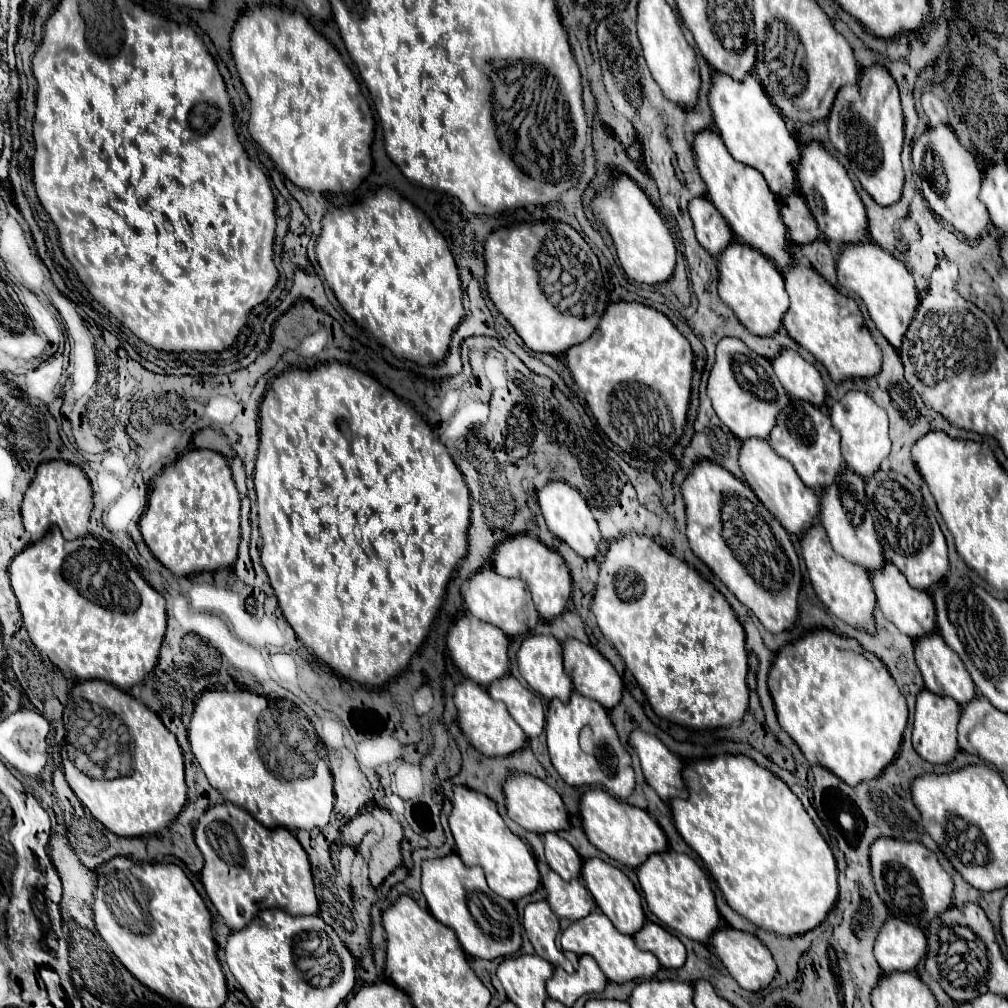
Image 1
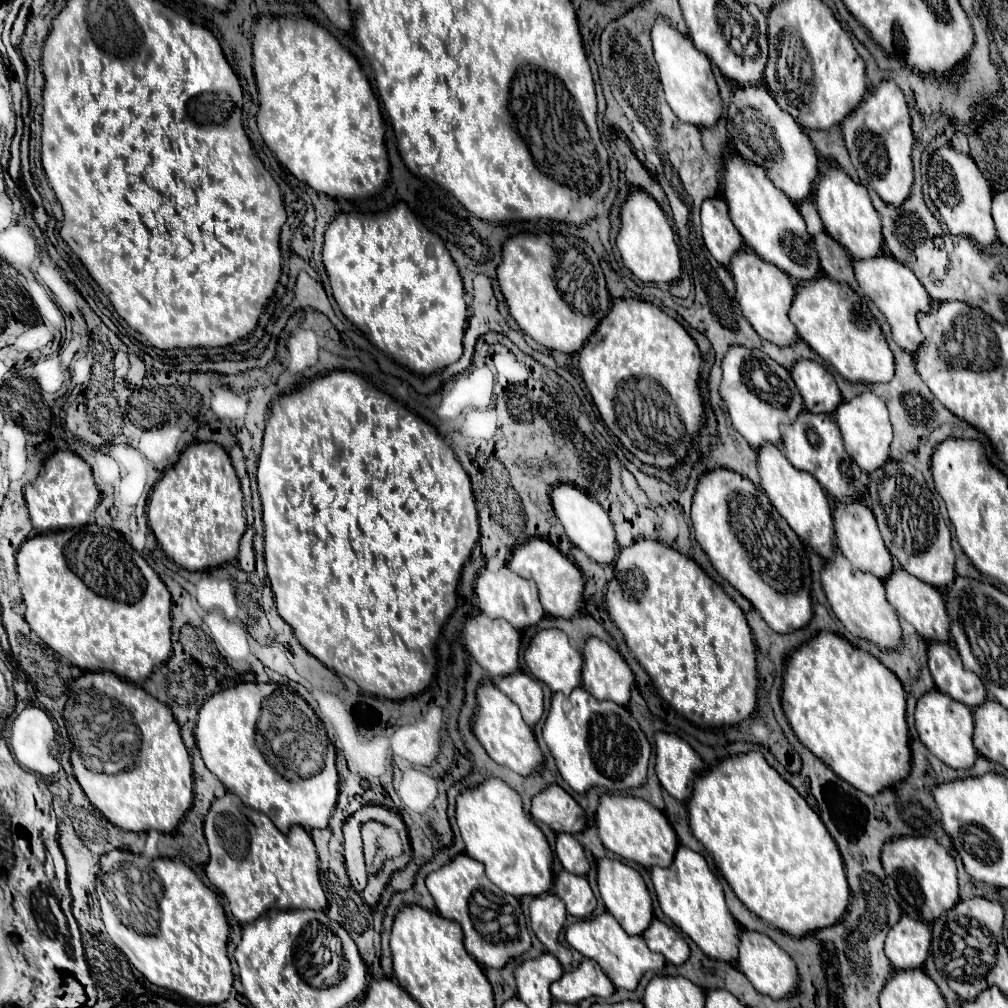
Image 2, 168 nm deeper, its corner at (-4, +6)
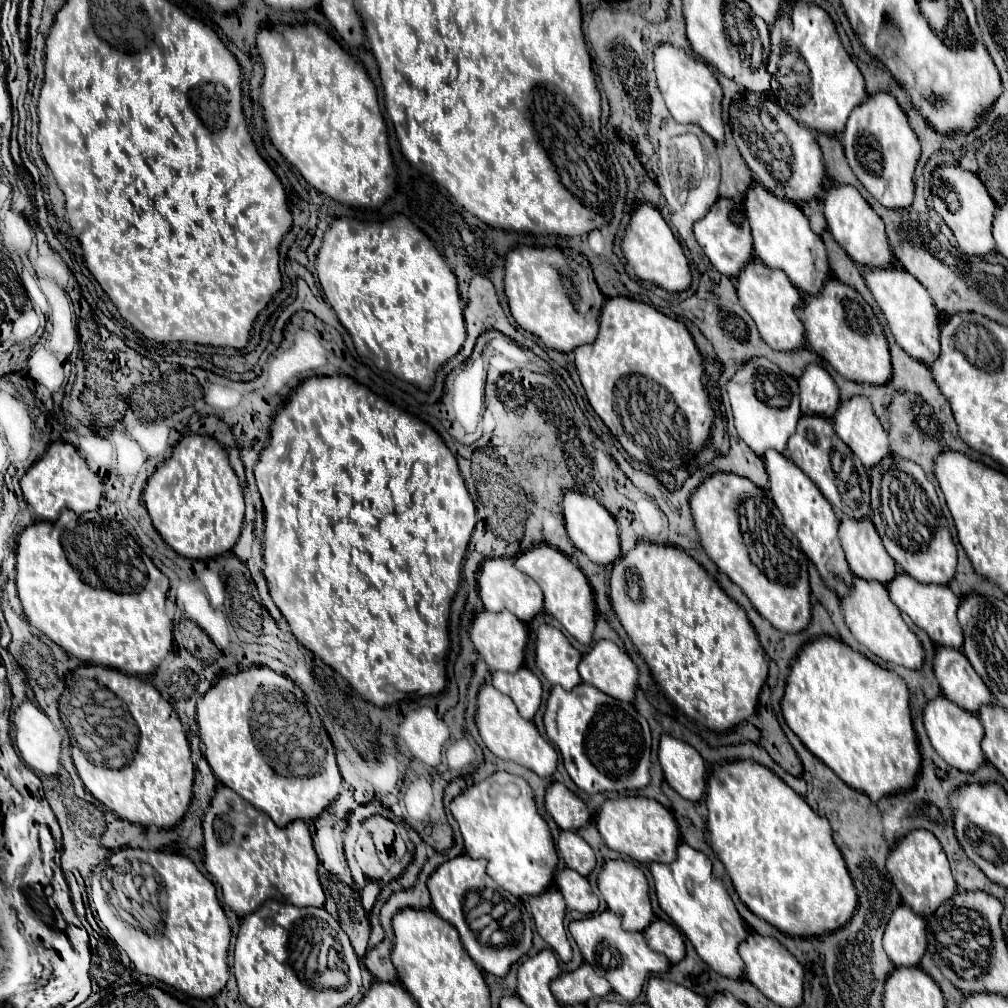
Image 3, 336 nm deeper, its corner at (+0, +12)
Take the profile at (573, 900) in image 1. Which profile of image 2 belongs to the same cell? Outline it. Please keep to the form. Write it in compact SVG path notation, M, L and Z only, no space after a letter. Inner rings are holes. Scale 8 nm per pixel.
M560 872L554 878L554 894L566 904L568 914L576 918L586 918L596 908L594 892L584 876Z

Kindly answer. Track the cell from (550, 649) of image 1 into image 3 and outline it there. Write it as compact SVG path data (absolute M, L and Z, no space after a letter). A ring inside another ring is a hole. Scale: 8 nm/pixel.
M548 624L540 626L536 640L536 666L550 684L560 684L562 688L578 686L582 682L576 670L580 658L580 652L558 628Z

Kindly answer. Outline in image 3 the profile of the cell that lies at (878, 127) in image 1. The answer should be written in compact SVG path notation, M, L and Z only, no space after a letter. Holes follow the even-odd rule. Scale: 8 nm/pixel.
M878 92L852 110L846 130L842 132L842 144L852 172L874 200L892 210L908 208L912 204L914 168L920 158L920 144L916 142L916 134L912 134L904 112L890 94Z

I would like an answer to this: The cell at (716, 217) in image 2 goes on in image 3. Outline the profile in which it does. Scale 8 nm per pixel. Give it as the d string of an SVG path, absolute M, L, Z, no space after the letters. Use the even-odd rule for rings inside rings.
M718 198L718 202L710 208L710 212L694 224L694 236L702 252L710 260L710 264L720 274L726 274L730 278L736 278L740 270L744 270L744 266L754 258L754 246L752 246L752 234L750 234L748 220L744 216L742 206L740 204L736 206L736 202L732 200ZM732 212L734 212L734 218L732 218Z

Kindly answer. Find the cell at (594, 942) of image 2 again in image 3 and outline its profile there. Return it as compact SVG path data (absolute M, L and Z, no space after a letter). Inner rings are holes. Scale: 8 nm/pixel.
M610 910L570 922L570 934L576 940L584 960L600 976L604 976L612 984L612 990L618 992L626 1002L632 1002L638 998L638 994L644 986L644 980L650 974L666 974L670 968L668 958L664 958L664 954L654 952L646 944L644 936L640 932L624 932L620 928L620 916Z

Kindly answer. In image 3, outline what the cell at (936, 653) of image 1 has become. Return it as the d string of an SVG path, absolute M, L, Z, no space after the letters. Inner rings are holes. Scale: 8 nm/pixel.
M936 648L934 672L940 682L942 694L962 706L968 712L978 712L982 706L992 704L992 694L960 650L954 648Z

